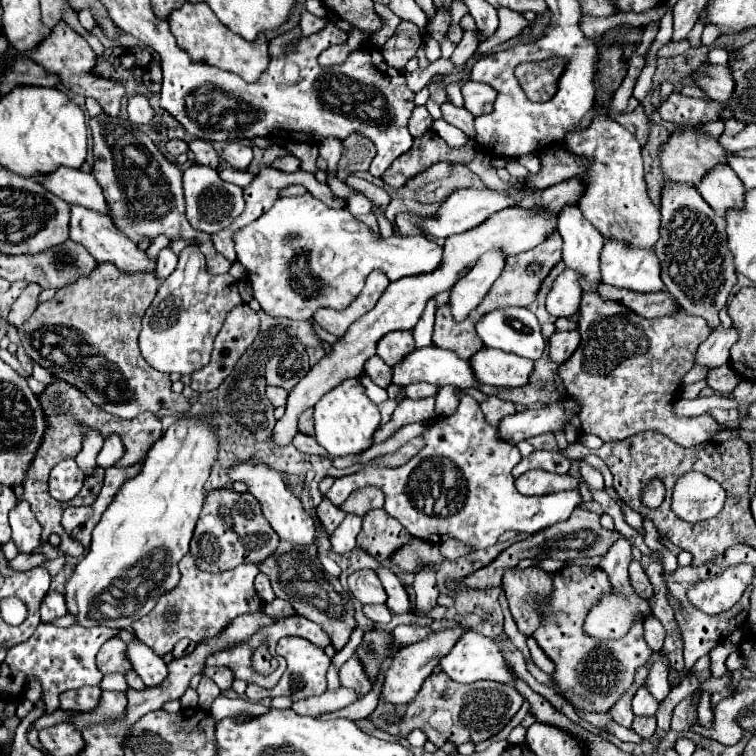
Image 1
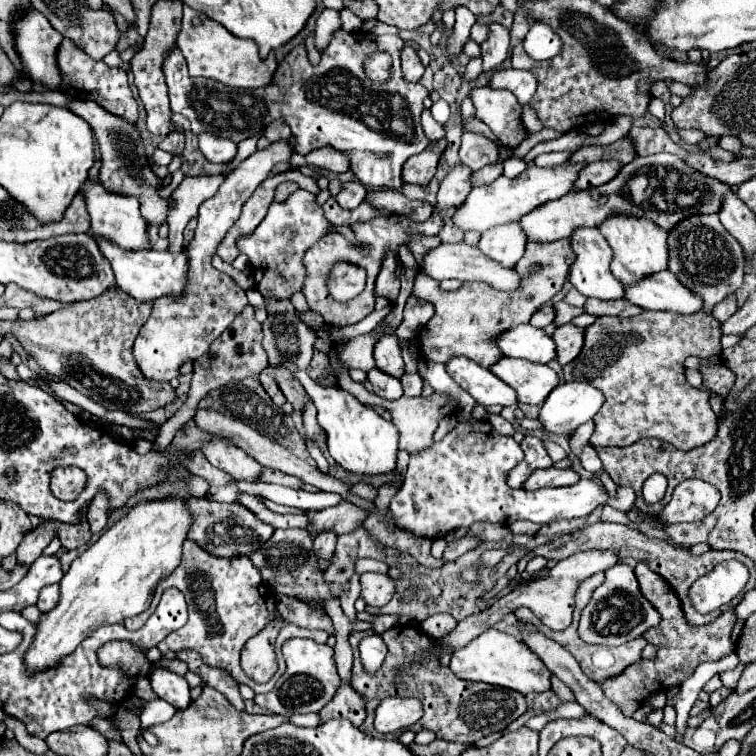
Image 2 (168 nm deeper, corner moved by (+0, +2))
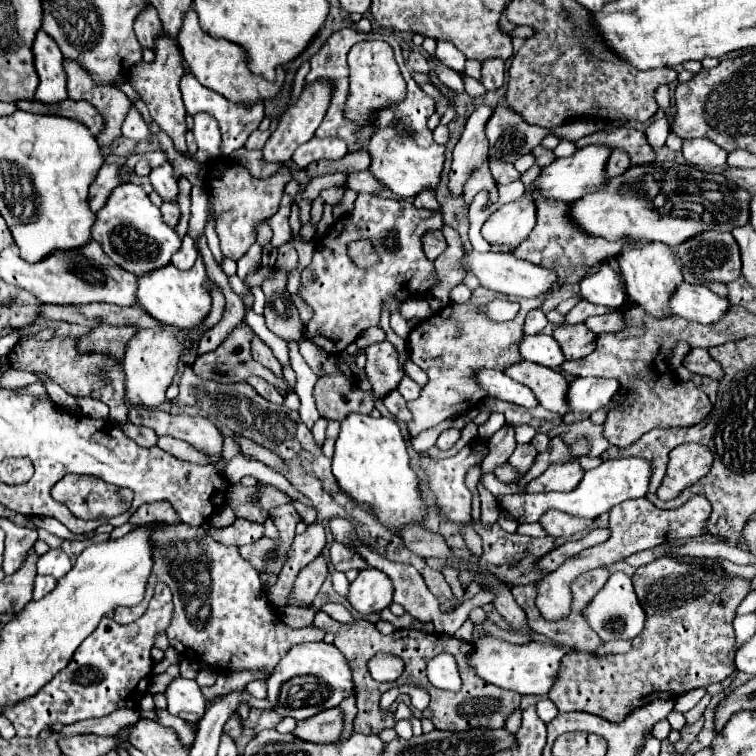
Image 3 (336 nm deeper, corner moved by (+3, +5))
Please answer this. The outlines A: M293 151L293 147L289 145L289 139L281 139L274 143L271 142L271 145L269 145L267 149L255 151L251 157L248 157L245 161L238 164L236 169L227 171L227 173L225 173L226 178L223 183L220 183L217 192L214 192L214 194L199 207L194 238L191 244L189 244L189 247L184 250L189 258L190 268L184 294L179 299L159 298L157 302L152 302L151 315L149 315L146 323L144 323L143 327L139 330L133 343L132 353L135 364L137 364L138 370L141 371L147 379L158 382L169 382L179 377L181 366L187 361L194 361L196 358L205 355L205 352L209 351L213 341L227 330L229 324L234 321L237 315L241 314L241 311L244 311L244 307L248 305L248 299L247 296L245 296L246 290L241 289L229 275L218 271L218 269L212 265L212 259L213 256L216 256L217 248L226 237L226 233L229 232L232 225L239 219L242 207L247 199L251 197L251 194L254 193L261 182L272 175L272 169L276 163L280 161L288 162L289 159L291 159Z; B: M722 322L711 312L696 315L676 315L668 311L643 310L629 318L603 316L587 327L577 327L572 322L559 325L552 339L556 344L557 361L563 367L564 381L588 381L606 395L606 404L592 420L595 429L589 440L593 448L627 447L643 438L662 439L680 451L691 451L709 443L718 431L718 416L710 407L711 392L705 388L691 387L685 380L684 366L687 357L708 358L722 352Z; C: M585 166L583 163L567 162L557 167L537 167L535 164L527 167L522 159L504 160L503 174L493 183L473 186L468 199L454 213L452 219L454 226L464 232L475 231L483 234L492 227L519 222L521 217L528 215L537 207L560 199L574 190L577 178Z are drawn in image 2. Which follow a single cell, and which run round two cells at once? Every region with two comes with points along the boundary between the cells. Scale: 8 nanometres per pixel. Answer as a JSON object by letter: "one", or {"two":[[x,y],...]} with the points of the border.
{"A":"one","B":{"two":[[586,330],[580,353],[573,360],[562,366]]},"C":{"two":[[527,167],[512,177],[505,174],[502,175]]}}

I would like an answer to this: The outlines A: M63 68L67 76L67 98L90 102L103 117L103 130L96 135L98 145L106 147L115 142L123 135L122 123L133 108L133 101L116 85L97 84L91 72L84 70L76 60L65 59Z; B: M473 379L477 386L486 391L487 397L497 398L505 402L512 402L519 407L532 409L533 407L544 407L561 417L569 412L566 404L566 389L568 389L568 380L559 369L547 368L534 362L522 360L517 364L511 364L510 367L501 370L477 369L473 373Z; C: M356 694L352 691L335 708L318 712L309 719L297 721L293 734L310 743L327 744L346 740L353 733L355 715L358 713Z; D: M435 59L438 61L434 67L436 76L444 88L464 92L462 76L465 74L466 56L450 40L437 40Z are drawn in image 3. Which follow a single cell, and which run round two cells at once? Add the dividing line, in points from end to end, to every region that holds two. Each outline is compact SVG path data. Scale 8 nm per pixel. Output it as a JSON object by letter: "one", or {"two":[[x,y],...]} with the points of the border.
{"A":"one","B":{"two":[[502,371],[527,386],[539,405]]},"C":{"two":[[339,705],[343,712],[343,727],[338,739]]},"D":{"two":[[438,62],[443,63],[462,75]]}}

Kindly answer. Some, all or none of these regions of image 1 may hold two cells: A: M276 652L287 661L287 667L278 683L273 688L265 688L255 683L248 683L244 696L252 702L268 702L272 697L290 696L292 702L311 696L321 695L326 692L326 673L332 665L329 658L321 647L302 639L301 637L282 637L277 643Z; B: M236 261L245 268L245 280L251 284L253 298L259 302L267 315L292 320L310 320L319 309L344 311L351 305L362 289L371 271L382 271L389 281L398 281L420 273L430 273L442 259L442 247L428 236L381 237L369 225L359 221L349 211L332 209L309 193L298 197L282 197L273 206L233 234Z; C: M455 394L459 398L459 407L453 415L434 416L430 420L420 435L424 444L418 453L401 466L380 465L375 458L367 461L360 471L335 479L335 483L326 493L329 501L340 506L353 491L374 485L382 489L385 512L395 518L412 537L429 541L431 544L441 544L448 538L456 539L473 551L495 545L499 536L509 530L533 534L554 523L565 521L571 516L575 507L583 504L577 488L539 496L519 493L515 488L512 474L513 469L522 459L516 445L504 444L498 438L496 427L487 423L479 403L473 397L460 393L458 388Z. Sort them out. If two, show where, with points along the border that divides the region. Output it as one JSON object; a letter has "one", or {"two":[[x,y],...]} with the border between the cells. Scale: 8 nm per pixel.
{"A":"one","B":"one","C":"one"}

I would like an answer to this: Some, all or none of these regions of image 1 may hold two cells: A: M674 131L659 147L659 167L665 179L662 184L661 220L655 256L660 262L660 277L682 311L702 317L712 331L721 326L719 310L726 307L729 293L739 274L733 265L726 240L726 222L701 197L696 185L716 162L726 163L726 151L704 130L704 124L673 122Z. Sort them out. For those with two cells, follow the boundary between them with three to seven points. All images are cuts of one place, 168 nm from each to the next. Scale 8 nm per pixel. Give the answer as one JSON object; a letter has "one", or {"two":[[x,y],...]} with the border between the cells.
{"A":{"two":[[665,180],[678,180],[695,186]]}}

